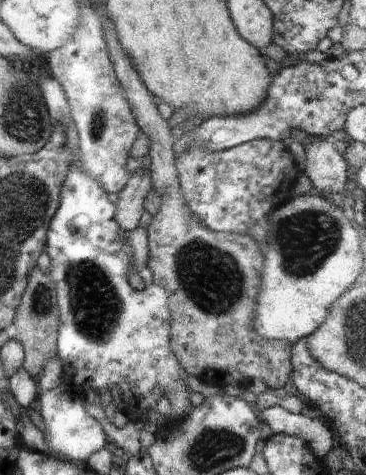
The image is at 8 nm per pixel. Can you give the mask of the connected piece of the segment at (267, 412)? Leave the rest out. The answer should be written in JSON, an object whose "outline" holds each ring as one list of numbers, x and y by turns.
{"outline":[[279,406,265,407,259,412,262,413,262,421,271,427,274,434,297,435,305,439,311,451,320,459,325,459,331,451,334,433,325,421,301,413,289,413]]}

